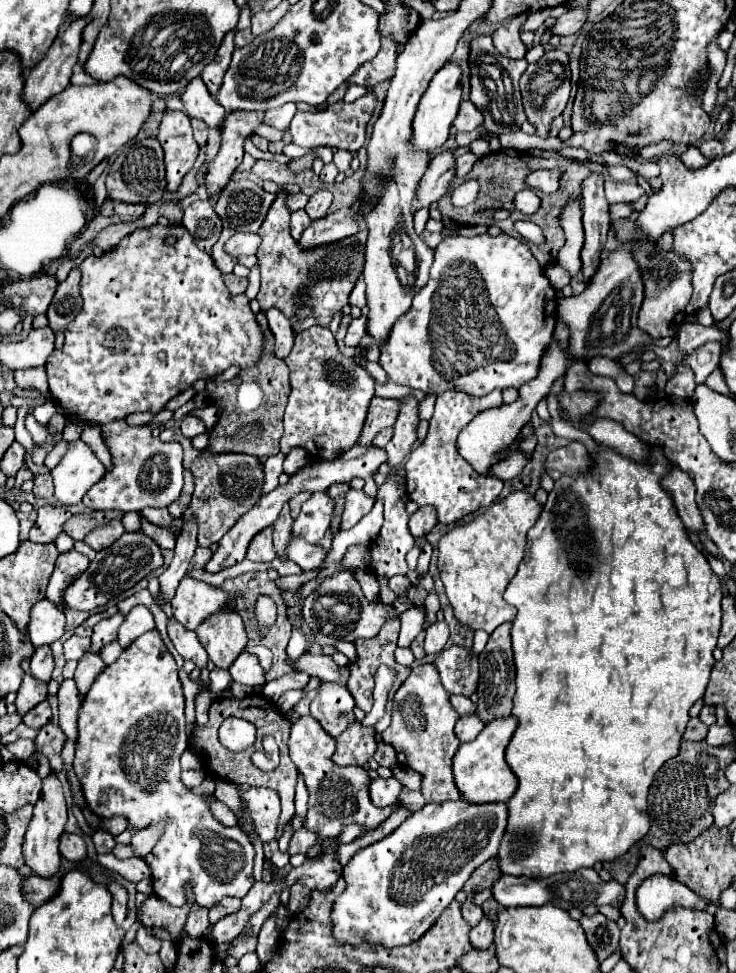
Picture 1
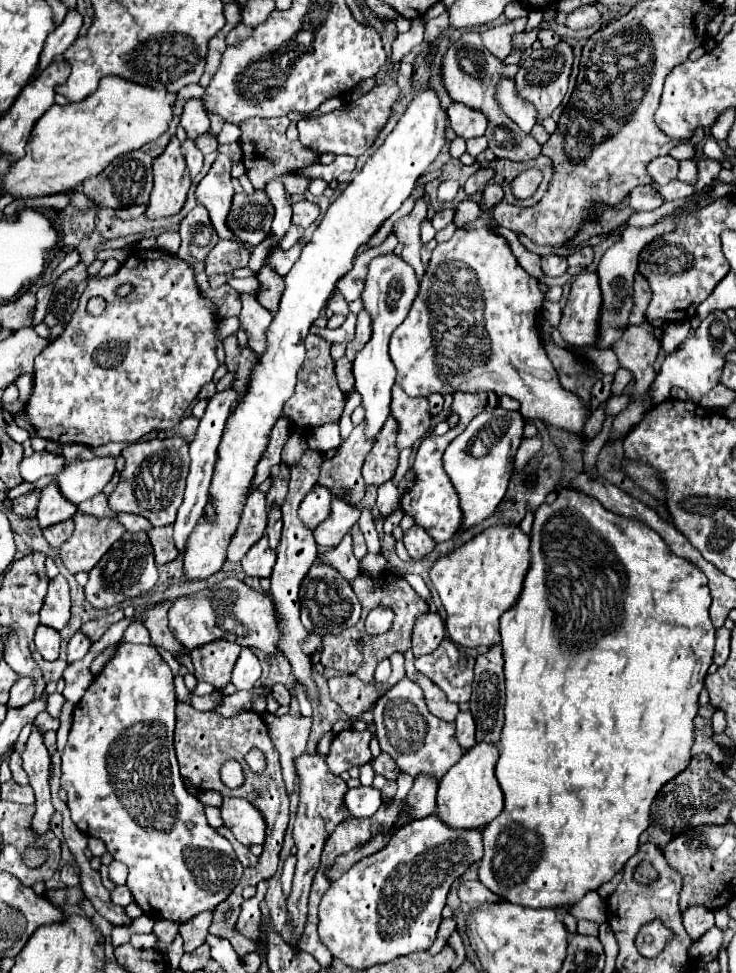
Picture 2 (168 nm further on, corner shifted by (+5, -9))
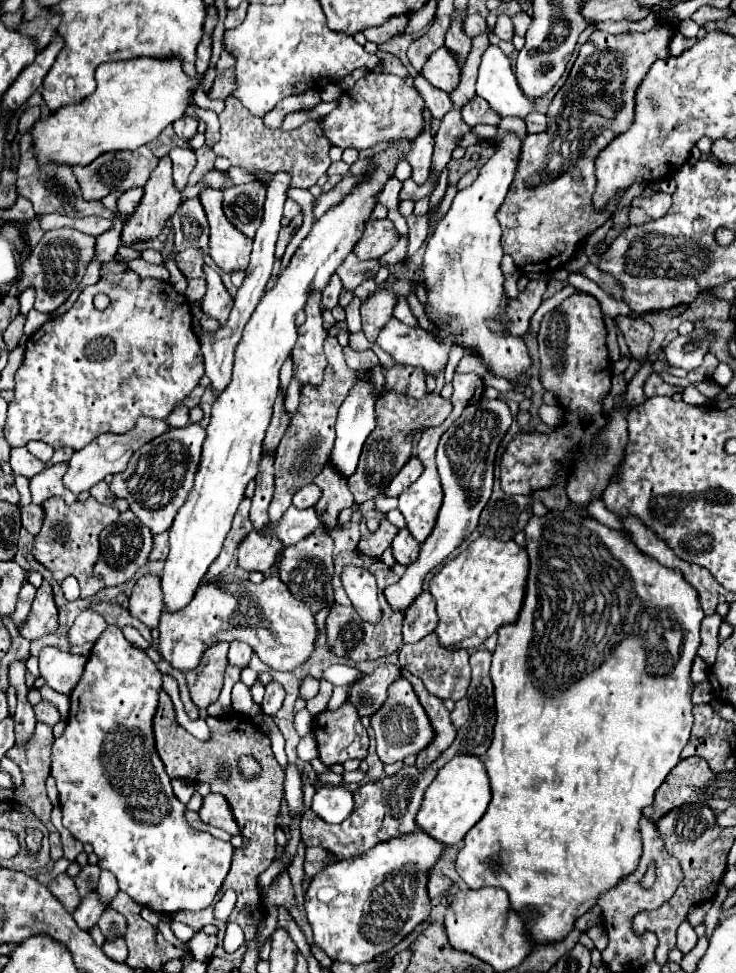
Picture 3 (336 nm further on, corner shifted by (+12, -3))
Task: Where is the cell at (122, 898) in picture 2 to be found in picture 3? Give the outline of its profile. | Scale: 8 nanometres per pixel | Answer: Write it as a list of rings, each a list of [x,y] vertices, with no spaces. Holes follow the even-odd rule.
[[[92,891],[92,893],[88,893],[88,895],[80,901],[78,909],[74,911],[74,919],[76,919],[76,923],[78,923],[80,927],[84,927],[84,931],[88,931],[90,927],[94,927],[94,923],[96,923],[98,917],[102,915],[104,907],[106,907],[106,903],[102,903],[100,893],[98,893],[98,891]]]

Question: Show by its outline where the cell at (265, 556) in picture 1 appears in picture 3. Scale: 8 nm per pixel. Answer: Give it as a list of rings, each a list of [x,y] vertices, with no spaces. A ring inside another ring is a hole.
[[[250,531],[238,547],[238,565],[246,571],[268,573],[276,559],[276,551],[282,549],[280,539]]]

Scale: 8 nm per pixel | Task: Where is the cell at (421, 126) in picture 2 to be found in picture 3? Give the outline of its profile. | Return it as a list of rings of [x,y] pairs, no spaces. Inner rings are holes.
[[[408,137],[394,139],[386,151],[372,157],[352,191],[314,221],[310,233],[282,269],[276,285],[264,295],[264,299],[260,299],[254,315],[246,323],[242,339],[236,347],[232,381],[224,395],[220,395],[220,399],[216,399],[212,405],[212,417],[206,427],[208,435],[194,487],[170,527],[170,555],[162,575],[166,611],[180,611],[190,603],[210,563],[220,555],[222,543],[232,527],[234,513],[244,499],[246,485],[258,473],[262,439],[272,417],[272,405],[280,393],[278,375],[298,341],[294,323],[296,315],[304,311],[312,291],[324,291],[328,287],[330,277],[348,257],[348,253],[354,251],[354,245],[360,241],[364,227],[378,203],[380,191],[384,189],[386,181],[394,177],[398,161],[406,159],[406,155],[412,151],[412,143],[414,141]]]

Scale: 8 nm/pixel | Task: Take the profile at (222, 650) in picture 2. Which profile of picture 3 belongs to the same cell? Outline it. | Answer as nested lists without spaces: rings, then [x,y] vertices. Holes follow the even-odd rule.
[[[224,641],[214,643],[202,653],[200,665],[186,673],[190,697],[196,707],[206,709],[210,703],[218,699],[224,681],[224,669],[228,665],[226,653],[228,653],[228,643]]]

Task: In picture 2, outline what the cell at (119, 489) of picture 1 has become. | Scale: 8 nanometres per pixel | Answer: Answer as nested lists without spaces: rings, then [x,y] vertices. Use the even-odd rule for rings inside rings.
[[[169,437],[169,439],[151,439],[151,441],[137,441],[123,449],[125,469],[115,491],[109,497],[109,507],[113,513],[135,513],[151,521],[153,527],[165,527],[175,521],[177,509],[183,501],[183,489],[189,469],[189,441],[183,437]]]

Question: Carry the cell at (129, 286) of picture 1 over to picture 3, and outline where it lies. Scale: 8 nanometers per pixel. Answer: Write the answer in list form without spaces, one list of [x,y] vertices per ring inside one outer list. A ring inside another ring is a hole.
[[[126,269],[122,273],[106,273],[106,275],[100,277],[98,283],[84,287],[84,291],[80,293],[80,297],[76,299],[74,307],[68,313],[44,323],[40,327],[40,331],[30,335],[30,339],[26,343],[24,363],[16,371],[16,387],[14,387],[16,395],[8,405],[8,419],[6,419],[6,427],[4,427],[4,437],[12,447],[22,447],[32,439],[40,439],[40,441],[46,441],[48,445],[52,445],[54,449],[58,449],[58,447],[82,449],[102,433],[122,435],[122,433],[132,431],[140,417],[166,419],[172,413],[172,409],[192,393],[192,389],[198,385],[198,379],[202,375],[204,375],[204,359],[202,359],[202,351],[200,351],[200,341],[198,341],[196,333],[192,331],[192,313],[190,313],[190,303],[186,301],[186,297],[176,293],[174,287],[170,283],[166,283],[166,281],[158,281],[158,279],[152,279],[152,277],[146,277],[142,281],[142,277],[132,269]],[[96,293],[104,293],[104,295],[110,297],[110,305],[104,311],[96,309],[94,303],[92,303]]]

